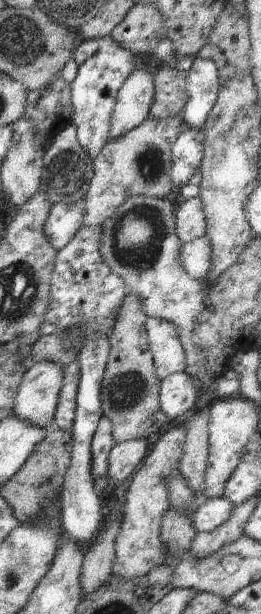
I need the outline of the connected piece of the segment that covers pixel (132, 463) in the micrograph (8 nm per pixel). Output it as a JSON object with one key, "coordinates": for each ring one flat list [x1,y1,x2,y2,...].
{"coordinates":[[131,439,117,443,109,452,107,459,107,479,112,485,125,481,139,463,146,457,149,441,146,439]]}

